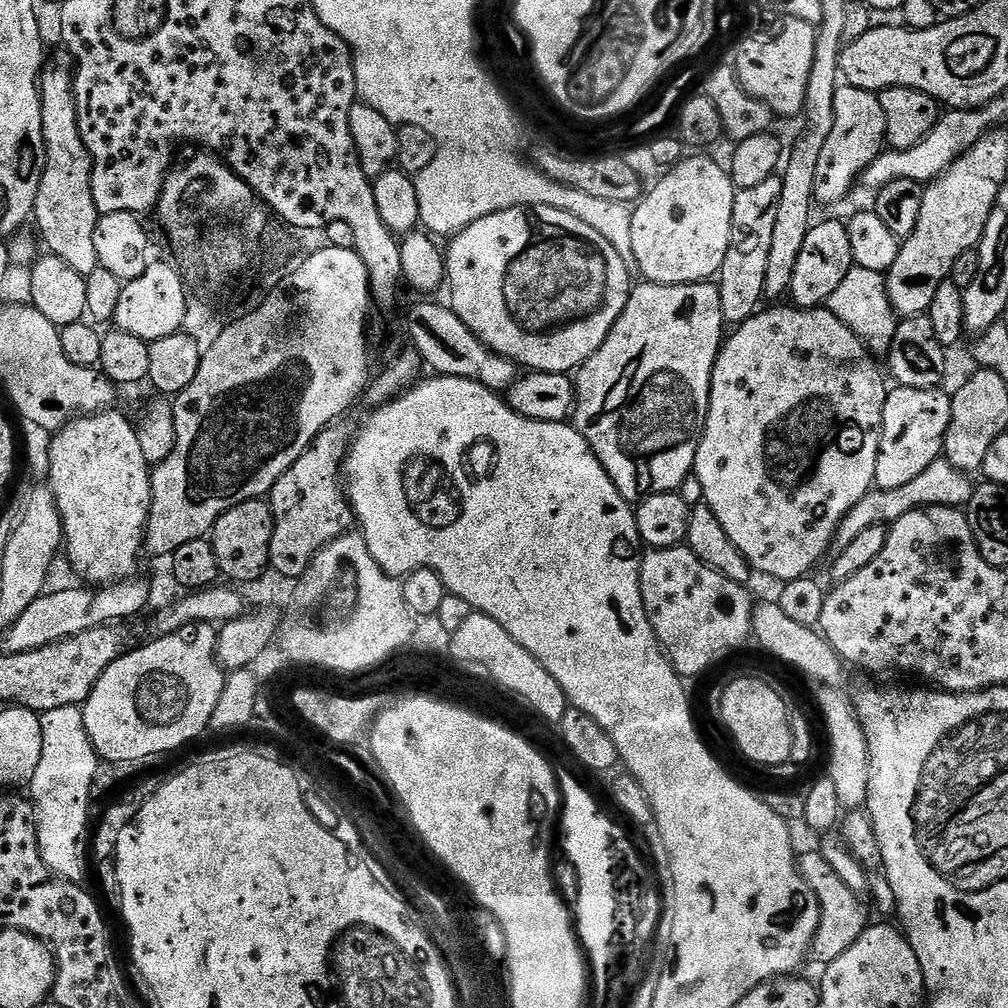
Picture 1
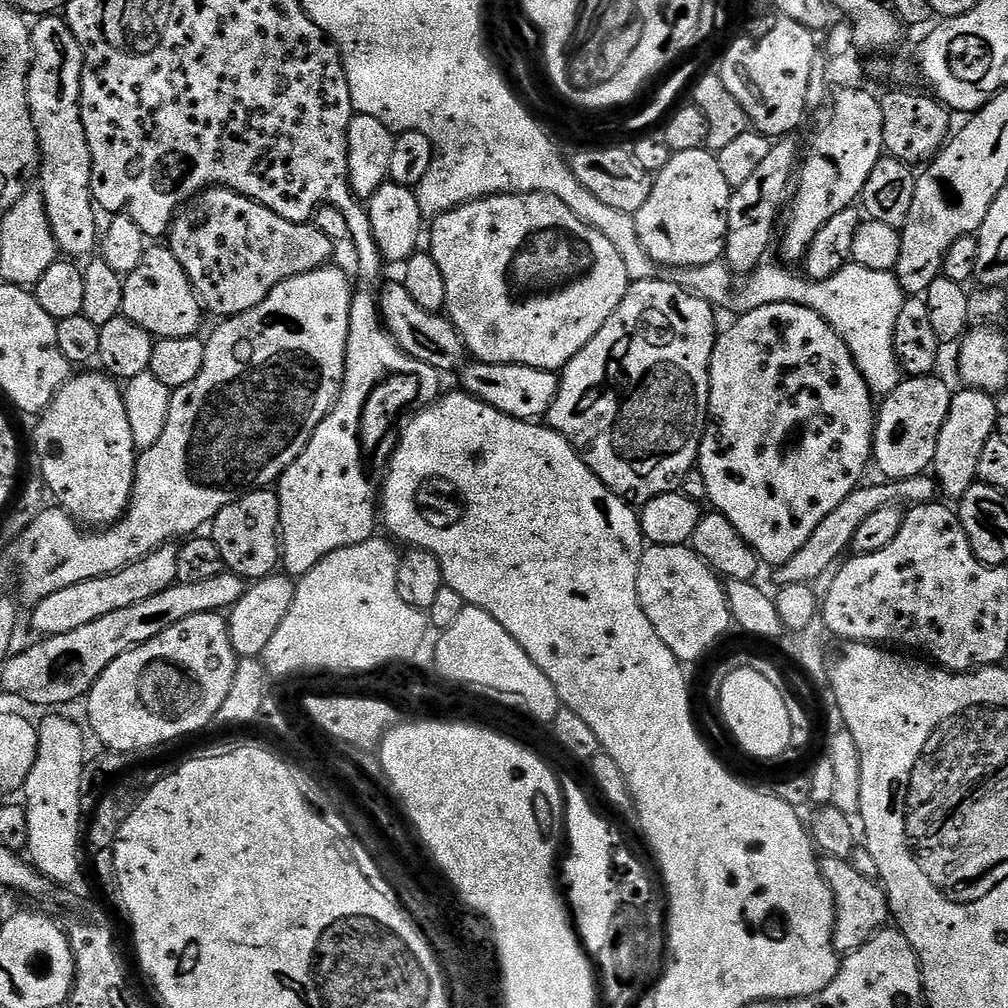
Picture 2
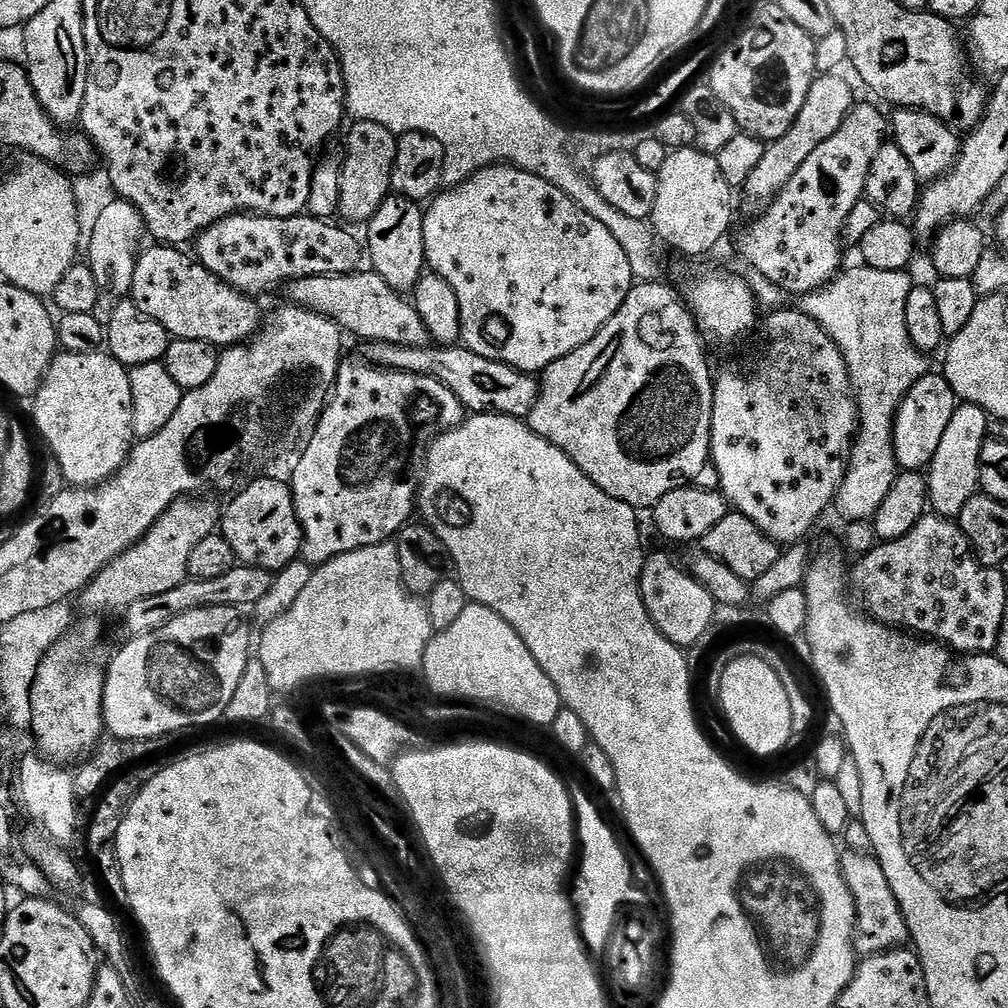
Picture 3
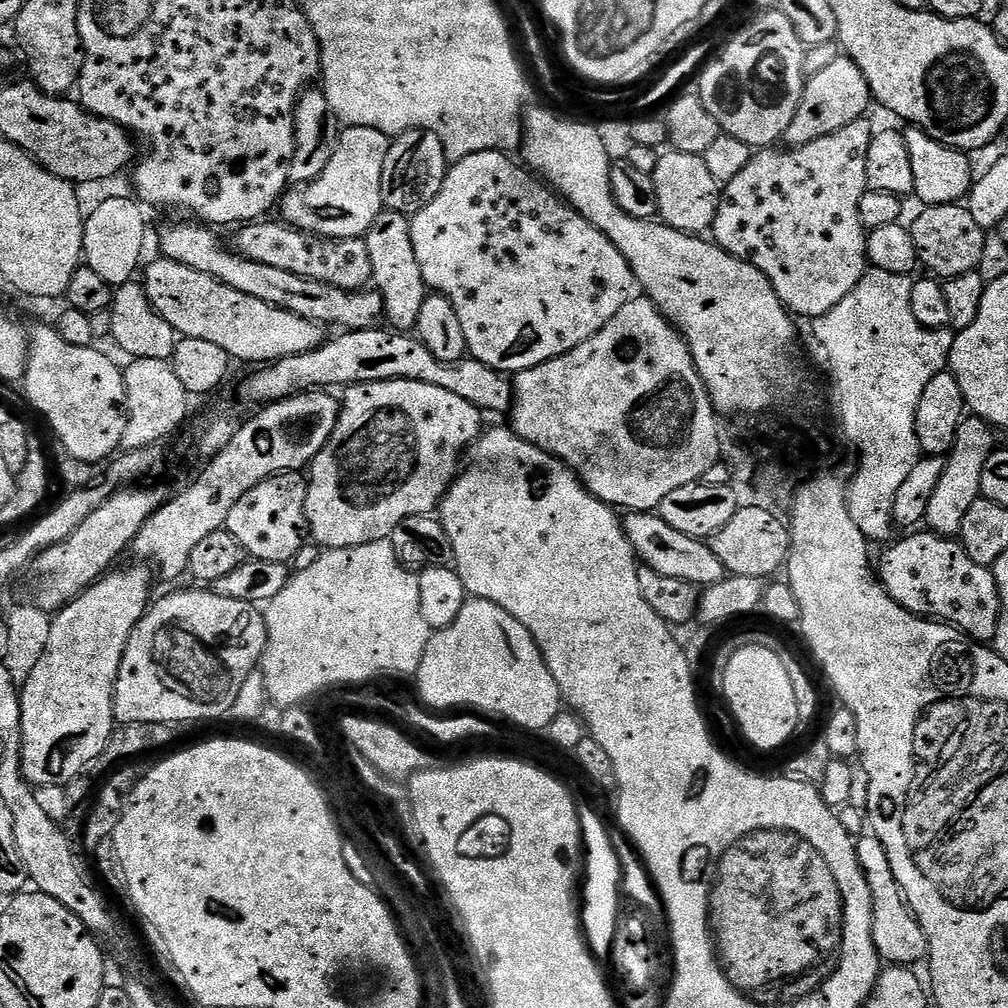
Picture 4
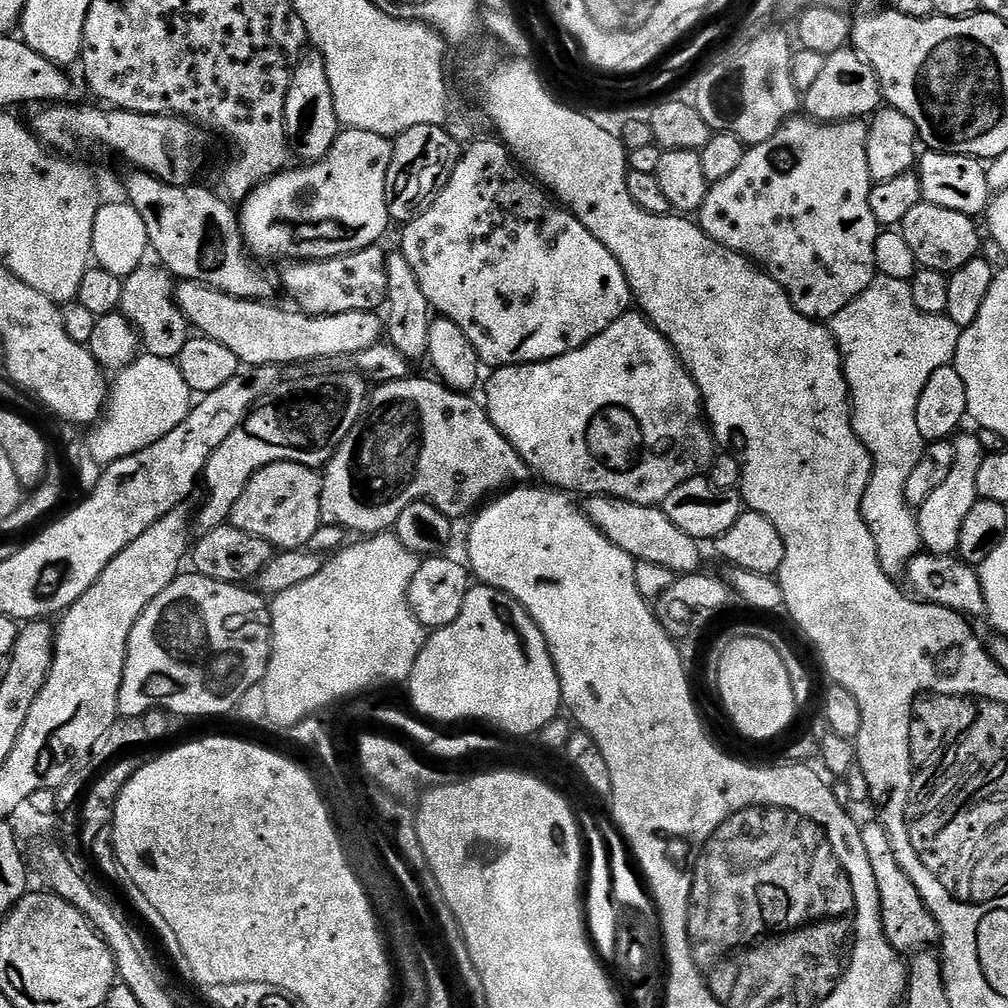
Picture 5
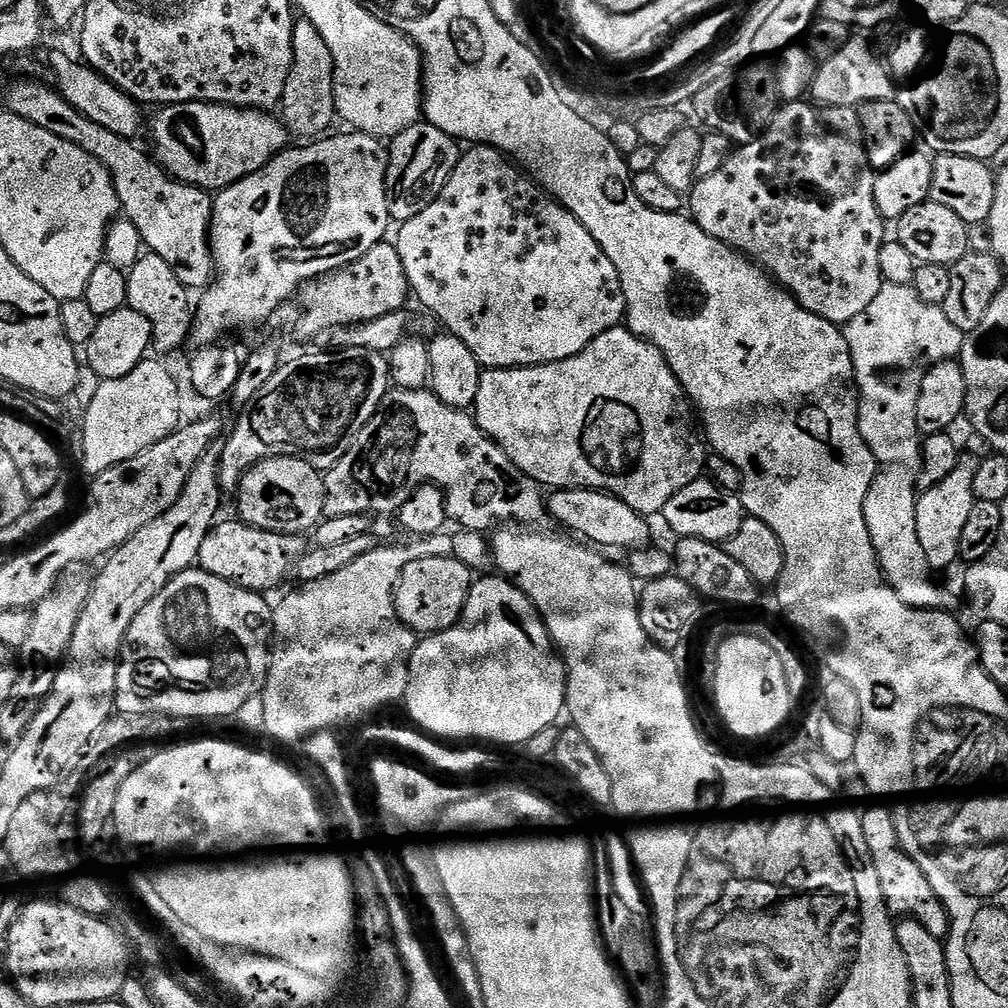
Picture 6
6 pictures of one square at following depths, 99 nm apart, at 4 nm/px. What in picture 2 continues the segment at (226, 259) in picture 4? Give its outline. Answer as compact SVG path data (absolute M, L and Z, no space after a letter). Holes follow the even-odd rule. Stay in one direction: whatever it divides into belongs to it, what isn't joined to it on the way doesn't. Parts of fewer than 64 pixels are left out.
M385 283L381 287L380 314L385 328L392 335L397 348L404 351L406 355L418 358L444 374L452 371L455 373L457 370L463 369L466 363L466 349L464 339L460 337L460 331L452 325L447 315L422 310L422 306L418 306L418 302L414 302L414 298L410 298L403 283Z

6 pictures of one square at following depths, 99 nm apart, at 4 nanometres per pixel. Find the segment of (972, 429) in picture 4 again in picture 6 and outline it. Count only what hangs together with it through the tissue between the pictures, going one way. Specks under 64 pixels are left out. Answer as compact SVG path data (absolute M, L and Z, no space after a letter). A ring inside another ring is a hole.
M961 455L960 461L932 488L925 488L919 493L916 502L918 514L918 539L922 542L922 550L926 553L929 568L939 570L948 568L960 560L960 543L962 529L966 527L966 518L970 518L970 510L976 505L976 495L972 492L977 457Z

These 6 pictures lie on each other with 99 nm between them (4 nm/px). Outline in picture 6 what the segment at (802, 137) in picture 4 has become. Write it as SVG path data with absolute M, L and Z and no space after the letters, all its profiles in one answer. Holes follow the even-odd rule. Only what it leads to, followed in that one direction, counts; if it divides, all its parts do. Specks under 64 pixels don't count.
M849 38L838 54L817 67L810 96L815 103L826 108L856 108L866 102L893 99L894 81L885 61L872 53L866 41Z

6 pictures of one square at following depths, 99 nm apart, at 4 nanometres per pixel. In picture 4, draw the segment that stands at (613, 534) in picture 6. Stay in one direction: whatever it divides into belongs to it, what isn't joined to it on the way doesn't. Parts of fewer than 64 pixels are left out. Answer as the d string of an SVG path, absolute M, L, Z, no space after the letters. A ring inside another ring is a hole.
M655 511L628 512L622 523L636 552L637 561L643 567L658 570L658 574L666 574L668 578L682 578L682 582L700 590L726 579L722 562L718 562L714 550L710 550L707 539L699 540L690 534L682 534L682 530L674 530L674 526L670 526L670 522L666 522Z

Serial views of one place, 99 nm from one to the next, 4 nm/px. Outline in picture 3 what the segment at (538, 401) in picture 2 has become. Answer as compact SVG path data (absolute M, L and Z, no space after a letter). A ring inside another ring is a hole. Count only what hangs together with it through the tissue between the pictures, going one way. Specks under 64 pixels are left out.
M371 342L364 352L363 359L369 365L386 368L393 372L409 372L419 376L429 376L442 382L459 398L465 409L472 414L495 414L497 416L514 416L526 418L532 413L532 406L540 392L540 386L535 375L519 372L514 366L503 364L490 358L482 358L482 354L474 354L463 346L394 346L390 342Z

